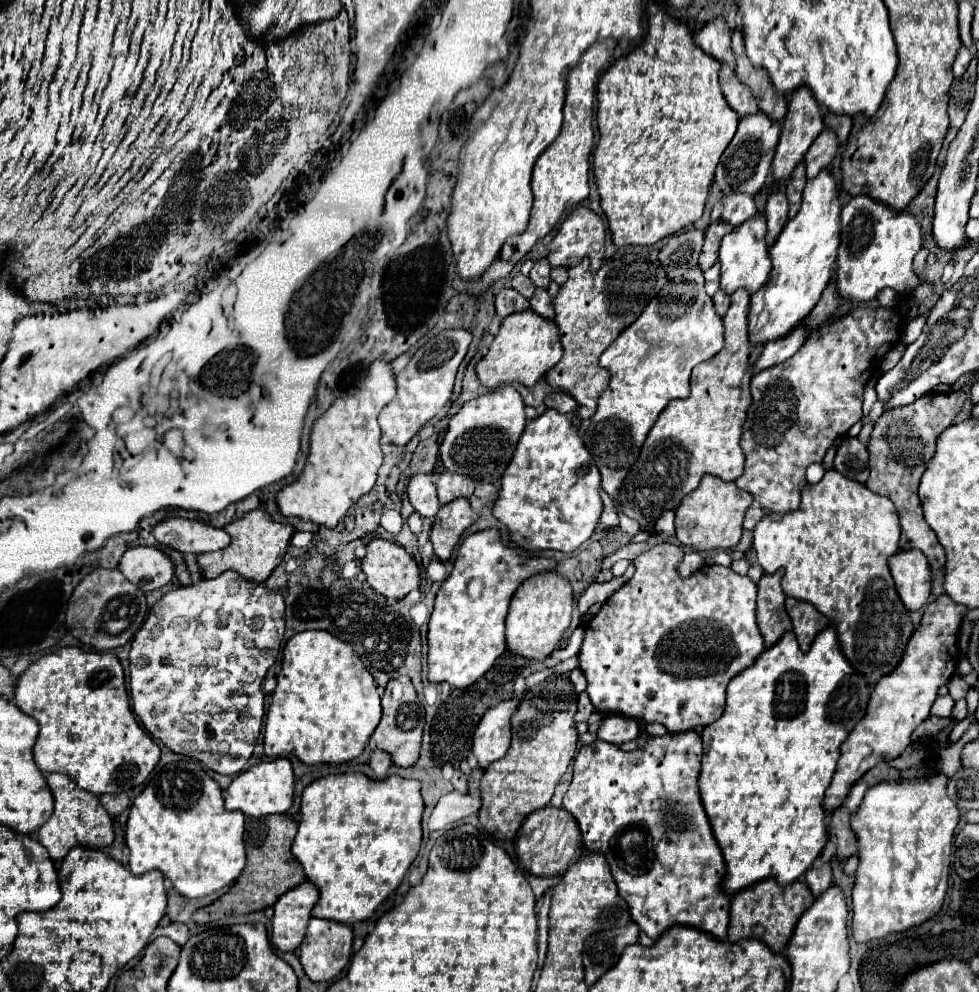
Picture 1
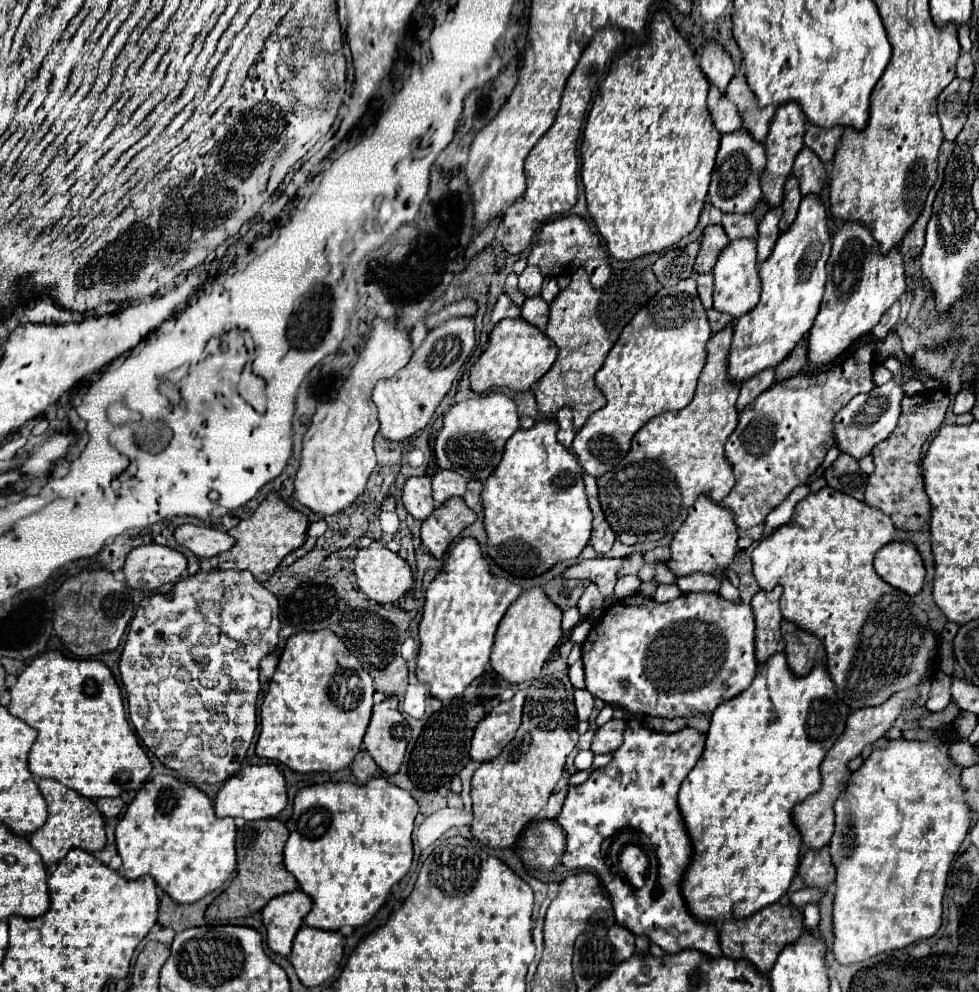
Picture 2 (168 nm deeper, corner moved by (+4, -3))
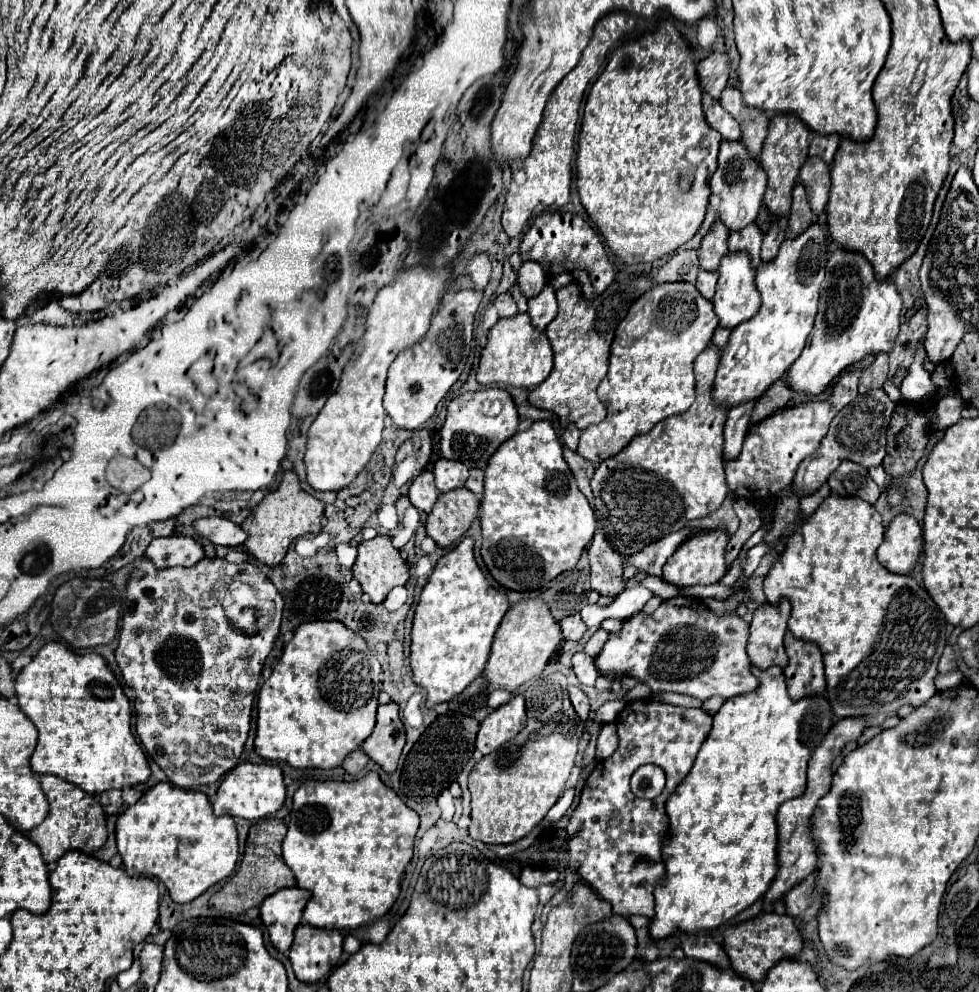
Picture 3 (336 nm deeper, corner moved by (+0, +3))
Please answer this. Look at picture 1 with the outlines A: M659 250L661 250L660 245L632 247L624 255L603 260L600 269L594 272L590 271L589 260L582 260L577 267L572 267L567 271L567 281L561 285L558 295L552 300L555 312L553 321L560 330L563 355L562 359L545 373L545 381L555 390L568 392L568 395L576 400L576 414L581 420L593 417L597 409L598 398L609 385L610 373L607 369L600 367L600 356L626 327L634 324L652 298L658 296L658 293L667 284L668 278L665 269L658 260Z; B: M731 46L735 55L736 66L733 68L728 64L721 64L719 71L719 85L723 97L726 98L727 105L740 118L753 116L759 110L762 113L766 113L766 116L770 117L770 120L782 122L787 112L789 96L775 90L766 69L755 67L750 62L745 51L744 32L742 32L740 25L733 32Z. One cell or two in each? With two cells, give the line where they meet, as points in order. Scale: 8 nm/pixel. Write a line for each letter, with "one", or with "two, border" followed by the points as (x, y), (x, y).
A: one
B: two, border (735, 68), (734, 71), (737, 78), (750, 90), (759, 109)

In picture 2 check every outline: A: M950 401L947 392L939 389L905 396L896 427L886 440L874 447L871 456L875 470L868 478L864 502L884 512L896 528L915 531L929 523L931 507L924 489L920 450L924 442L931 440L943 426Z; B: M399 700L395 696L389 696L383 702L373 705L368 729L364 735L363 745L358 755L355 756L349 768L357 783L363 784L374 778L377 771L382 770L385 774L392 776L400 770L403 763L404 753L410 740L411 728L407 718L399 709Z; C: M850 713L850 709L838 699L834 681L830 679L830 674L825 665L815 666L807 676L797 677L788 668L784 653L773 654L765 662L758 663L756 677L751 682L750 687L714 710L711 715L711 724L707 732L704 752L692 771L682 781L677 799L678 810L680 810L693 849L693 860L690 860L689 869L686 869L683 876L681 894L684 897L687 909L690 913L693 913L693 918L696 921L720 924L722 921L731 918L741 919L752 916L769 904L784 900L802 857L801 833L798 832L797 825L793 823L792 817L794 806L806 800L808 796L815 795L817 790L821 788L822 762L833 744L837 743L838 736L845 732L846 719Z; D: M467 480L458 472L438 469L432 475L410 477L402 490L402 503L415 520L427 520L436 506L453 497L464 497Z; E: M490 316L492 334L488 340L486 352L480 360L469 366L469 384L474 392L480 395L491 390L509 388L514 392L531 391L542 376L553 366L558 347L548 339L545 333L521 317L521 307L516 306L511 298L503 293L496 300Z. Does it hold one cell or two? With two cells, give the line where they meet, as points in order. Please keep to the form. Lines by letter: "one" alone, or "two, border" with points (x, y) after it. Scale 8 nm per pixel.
A: one
B: two, border (362, 748), (365, 749), (379, 769)
C: one
D: two, border (432, 475), (430, 477), (430, 488), (432, 499), (436, 505)
E: two, border (521, 317), (501, 319), (492, 326)

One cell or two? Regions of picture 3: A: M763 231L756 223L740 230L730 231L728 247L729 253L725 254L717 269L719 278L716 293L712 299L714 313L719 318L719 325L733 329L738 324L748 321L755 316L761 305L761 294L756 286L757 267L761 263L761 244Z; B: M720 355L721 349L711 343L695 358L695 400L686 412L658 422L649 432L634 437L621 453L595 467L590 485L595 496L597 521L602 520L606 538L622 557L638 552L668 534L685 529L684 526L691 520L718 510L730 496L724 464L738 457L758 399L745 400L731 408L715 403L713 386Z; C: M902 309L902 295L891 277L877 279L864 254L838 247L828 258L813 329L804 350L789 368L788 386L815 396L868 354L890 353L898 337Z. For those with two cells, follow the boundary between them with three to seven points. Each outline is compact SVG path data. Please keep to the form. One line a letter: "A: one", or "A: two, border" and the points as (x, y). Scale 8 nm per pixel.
A: two, border (729, 253), (744, 250), (749, 255), (751, 263), (756, 267)
B: two, border (729, 408), (722, 433), (724, 461)
C: one

